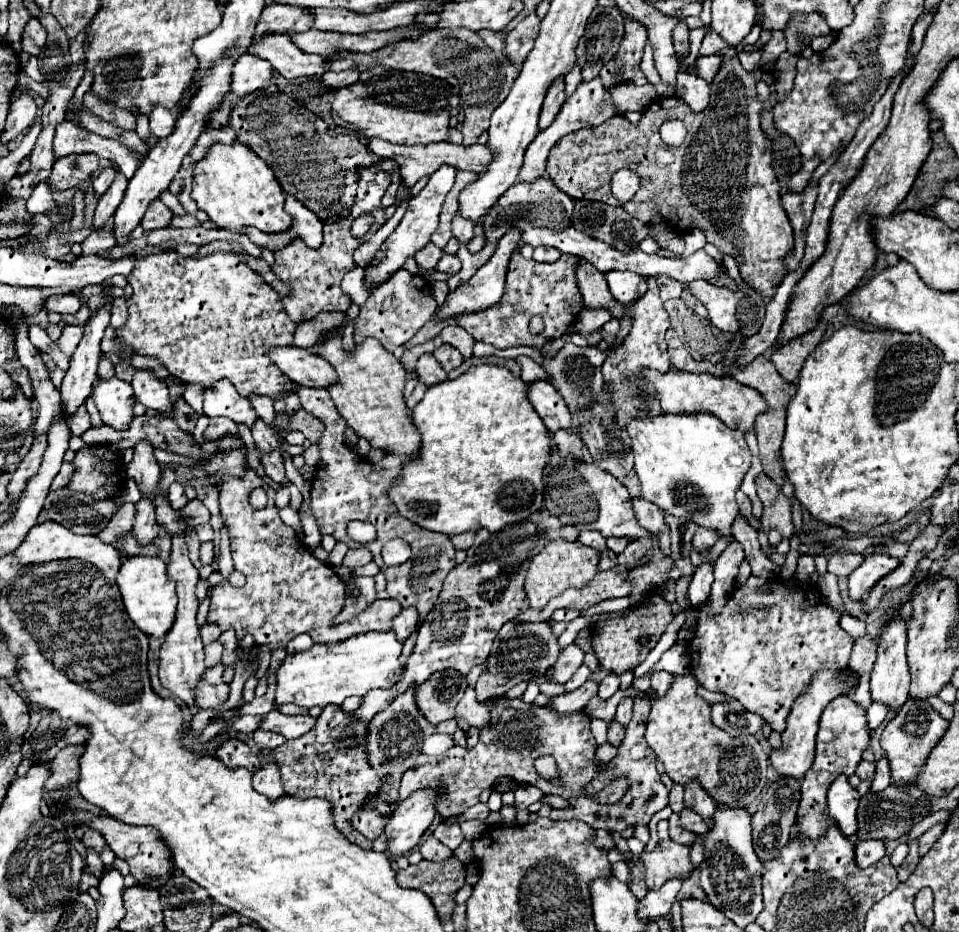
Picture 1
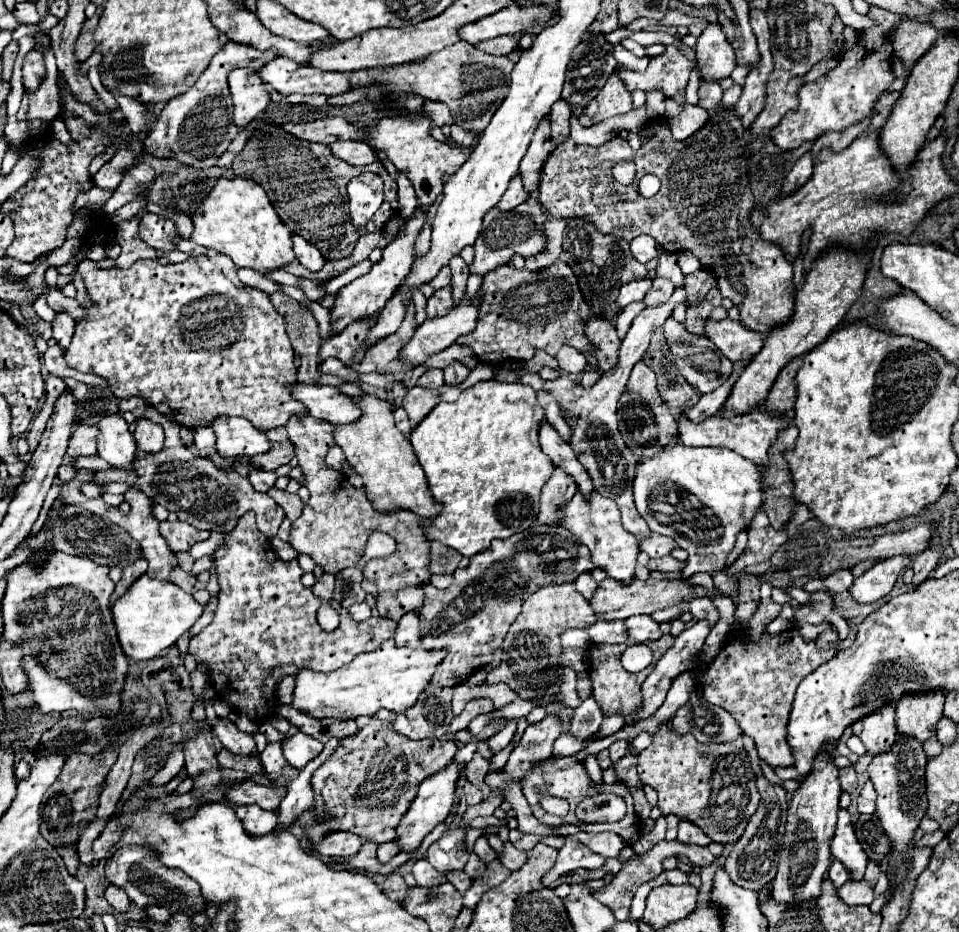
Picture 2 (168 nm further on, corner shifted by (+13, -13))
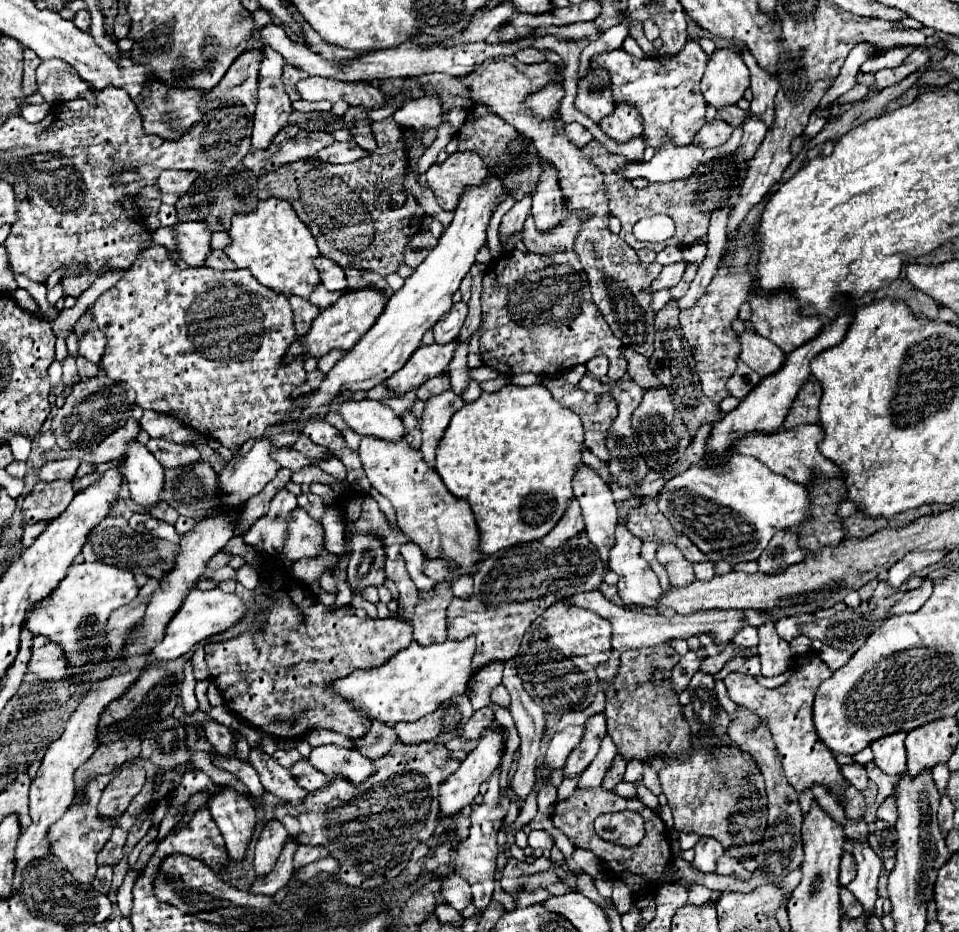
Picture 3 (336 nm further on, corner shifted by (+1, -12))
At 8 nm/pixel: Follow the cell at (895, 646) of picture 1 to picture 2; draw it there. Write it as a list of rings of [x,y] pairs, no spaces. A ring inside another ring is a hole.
[[[886,704],[886,706],[878,708],[878,712],[872,712],[870,716],[864,716],[862,720],[856,720],[852,724],[852,730],[864,742],[868,752],[880,754],[880,752],[890,750],[890,746],[896,740],[894,706]]]

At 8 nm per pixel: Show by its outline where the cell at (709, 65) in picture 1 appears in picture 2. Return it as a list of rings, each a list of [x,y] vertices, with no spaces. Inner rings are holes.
[[[700,80],[700,88],[698,88],[698,98],[700,98],[700,106],[706,110],[714,110],[720,100],[722,100],[722,88],[718,82],[714,80]]]

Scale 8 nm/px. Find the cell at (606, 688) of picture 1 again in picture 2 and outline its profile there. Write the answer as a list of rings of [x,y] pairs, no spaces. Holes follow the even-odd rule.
[[[590,696],[582,702],[582,706],[578,706],[574,710],[574,716],[572,716],[572,722],[570,722],[570,732],[576,738],[584,740],[584,738],[592,736],[594,732],[598,732],[602,720],[604,720],[604,716],[602,716],[602,712],[598,712],[598,704]]]

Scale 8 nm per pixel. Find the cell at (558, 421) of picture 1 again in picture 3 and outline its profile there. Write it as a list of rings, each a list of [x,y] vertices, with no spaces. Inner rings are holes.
[[[582,465],[576,471],[572,485],[574,497],[578,499],[584,515],[586,535],[598,549],[602,565],[606,567],[610,547],[614,545],[614,529],[618,523],[618,511],[612,499],[612,489],[588,465]]]

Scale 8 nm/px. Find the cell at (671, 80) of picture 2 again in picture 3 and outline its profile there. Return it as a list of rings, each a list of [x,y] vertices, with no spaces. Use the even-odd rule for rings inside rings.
[[[688,41],[686,47],[672,57],[634,57],[624,49],[606,51],[590,59],[588,71],[604,67],[610,73],[610,87],[614,105],[628,103],[638,109],[644,131],[642,139],[646,145],[660,149],[664,137],[674,145],[690,145],[698,129],[704,125],[706,101],[700,93],[700,79],[704,75],[708,55],[700,49],[698,41]]]

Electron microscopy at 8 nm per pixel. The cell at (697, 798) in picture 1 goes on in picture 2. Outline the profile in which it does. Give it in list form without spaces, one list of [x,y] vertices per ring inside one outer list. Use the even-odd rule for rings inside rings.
[[[680,820],[680,824],[678,824],[678,840],[688,842],[688,844],[700,844],[700,846],[710,844],[710,838],[698,826],[690,824],[688,820]]]

